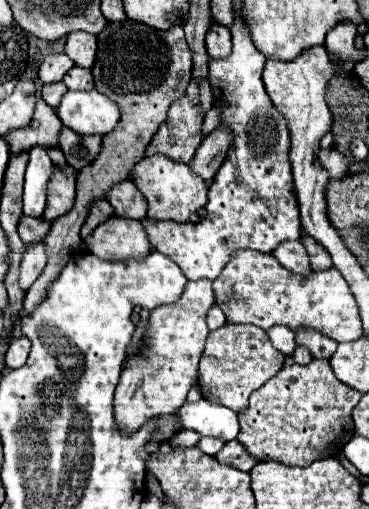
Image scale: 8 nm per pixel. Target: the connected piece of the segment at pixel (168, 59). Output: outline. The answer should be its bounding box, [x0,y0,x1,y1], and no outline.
[25,18,193,318]

